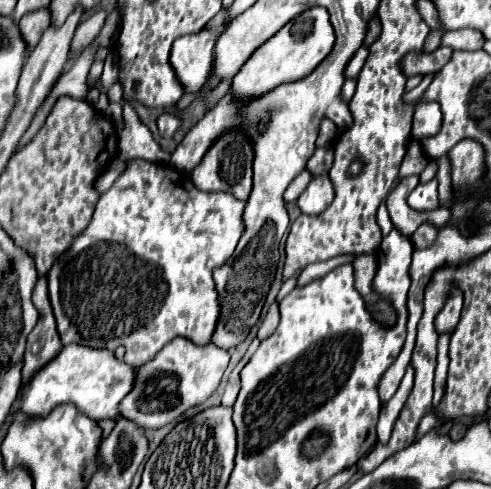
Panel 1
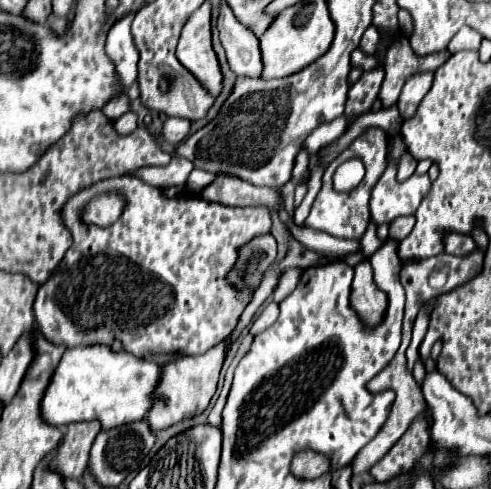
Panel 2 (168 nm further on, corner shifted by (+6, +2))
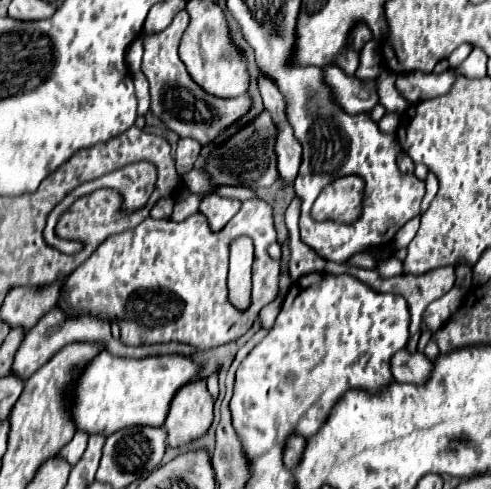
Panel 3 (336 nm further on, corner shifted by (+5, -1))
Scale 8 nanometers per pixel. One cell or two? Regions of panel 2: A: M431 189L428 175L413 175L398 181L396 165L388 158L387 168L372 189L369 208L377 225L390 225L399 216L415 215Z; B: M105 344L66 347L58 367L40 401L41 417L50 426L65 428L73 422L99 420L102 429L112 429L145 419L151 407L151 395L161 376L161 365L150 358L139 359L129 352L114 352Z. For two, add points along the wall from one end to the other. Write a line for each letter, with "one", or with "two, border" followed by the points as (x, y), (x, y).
A: one
B: one

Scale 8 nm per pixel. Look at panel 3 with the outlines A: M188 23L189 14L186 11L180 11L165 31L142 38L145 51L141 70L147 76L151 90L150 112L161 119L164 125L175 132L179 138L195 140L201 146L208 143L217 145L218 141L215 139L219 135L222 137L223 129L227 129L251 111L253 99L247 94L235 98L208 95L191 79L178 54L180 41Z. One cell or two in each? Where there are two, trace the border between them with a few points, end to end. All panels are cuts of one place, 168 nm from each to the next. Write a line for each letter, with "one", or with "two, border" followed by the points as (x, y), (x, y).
A: one

